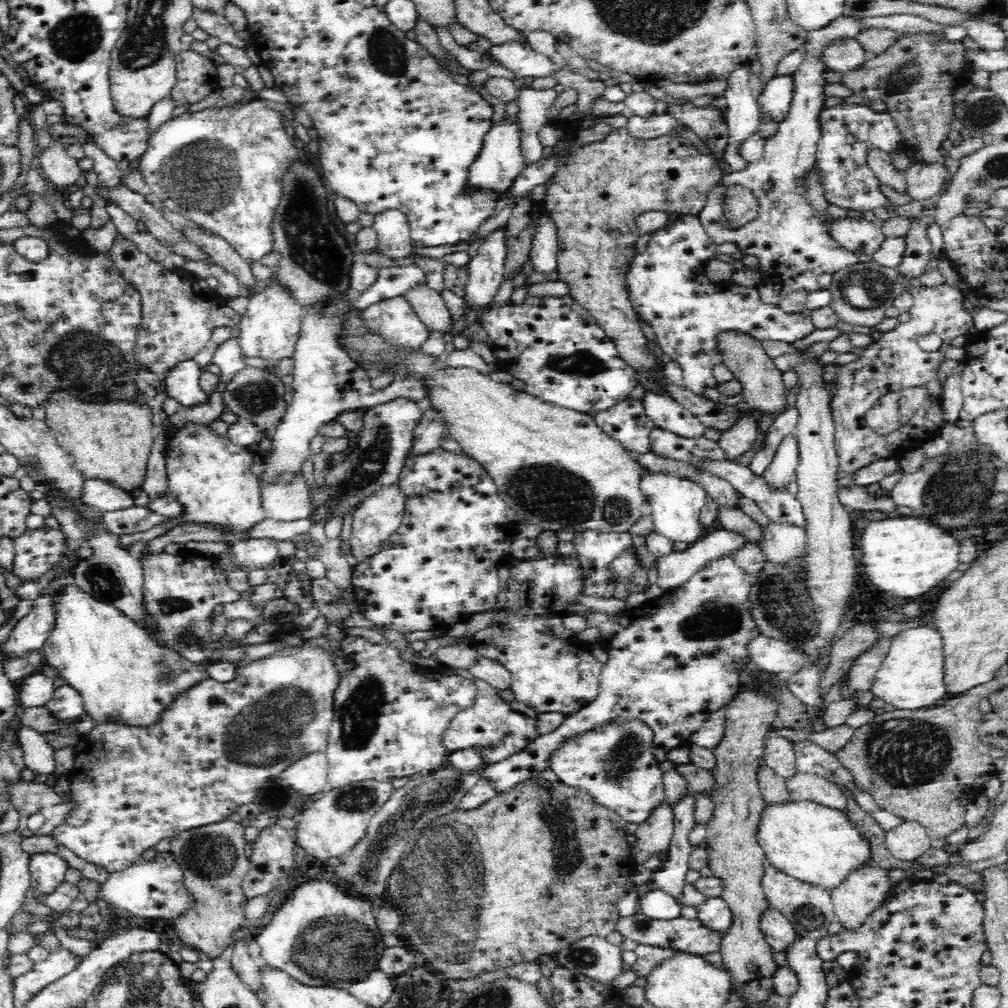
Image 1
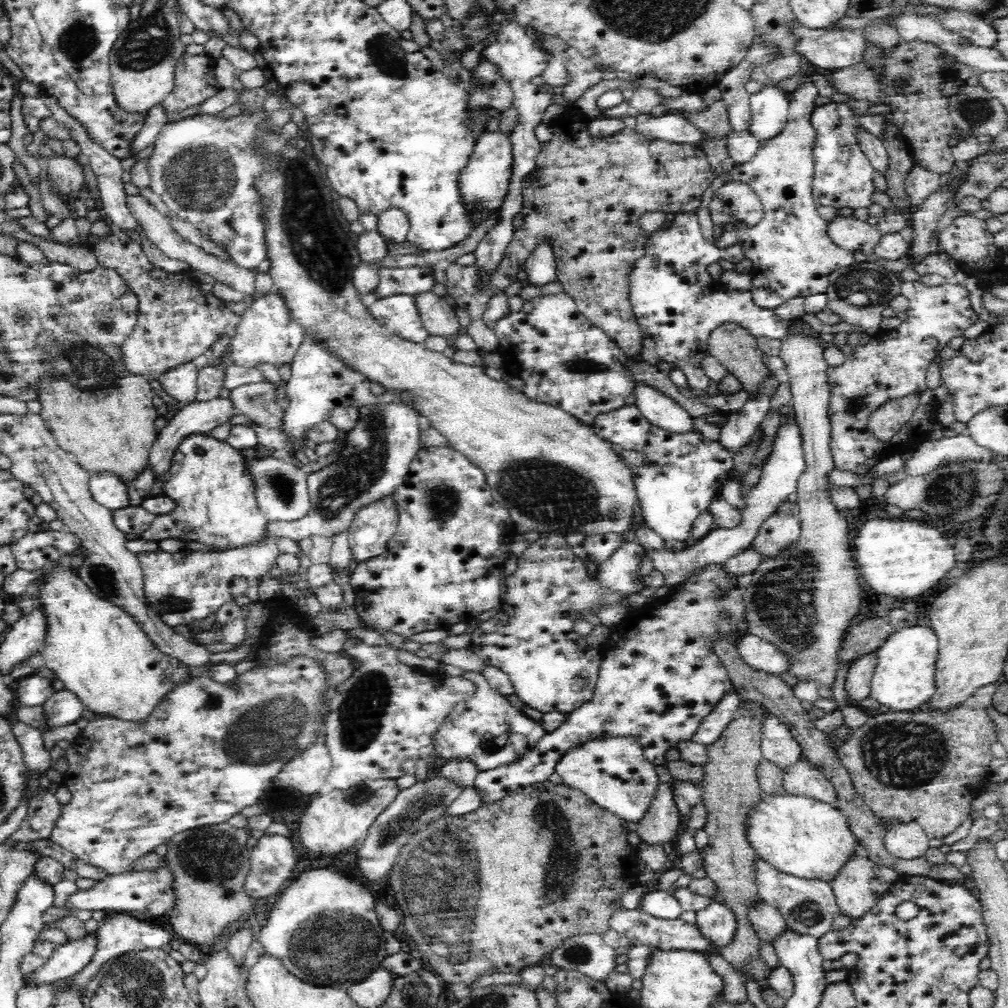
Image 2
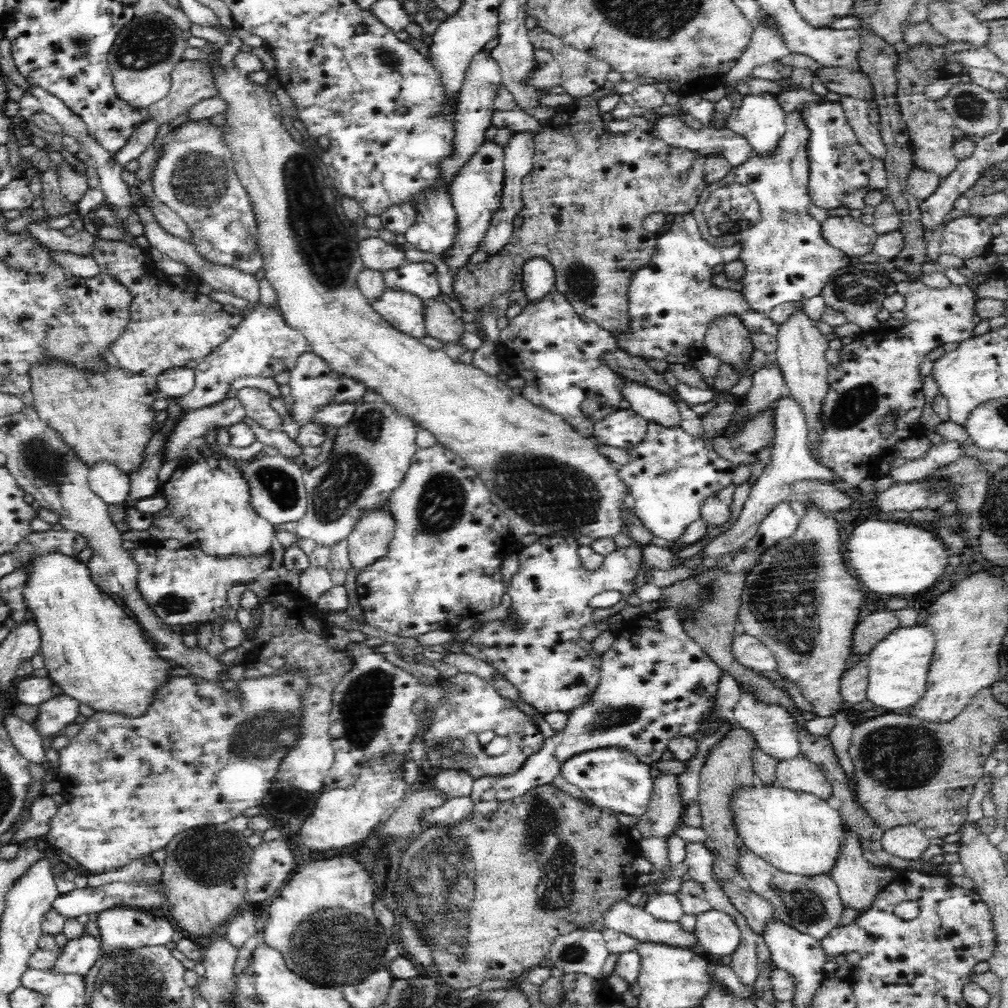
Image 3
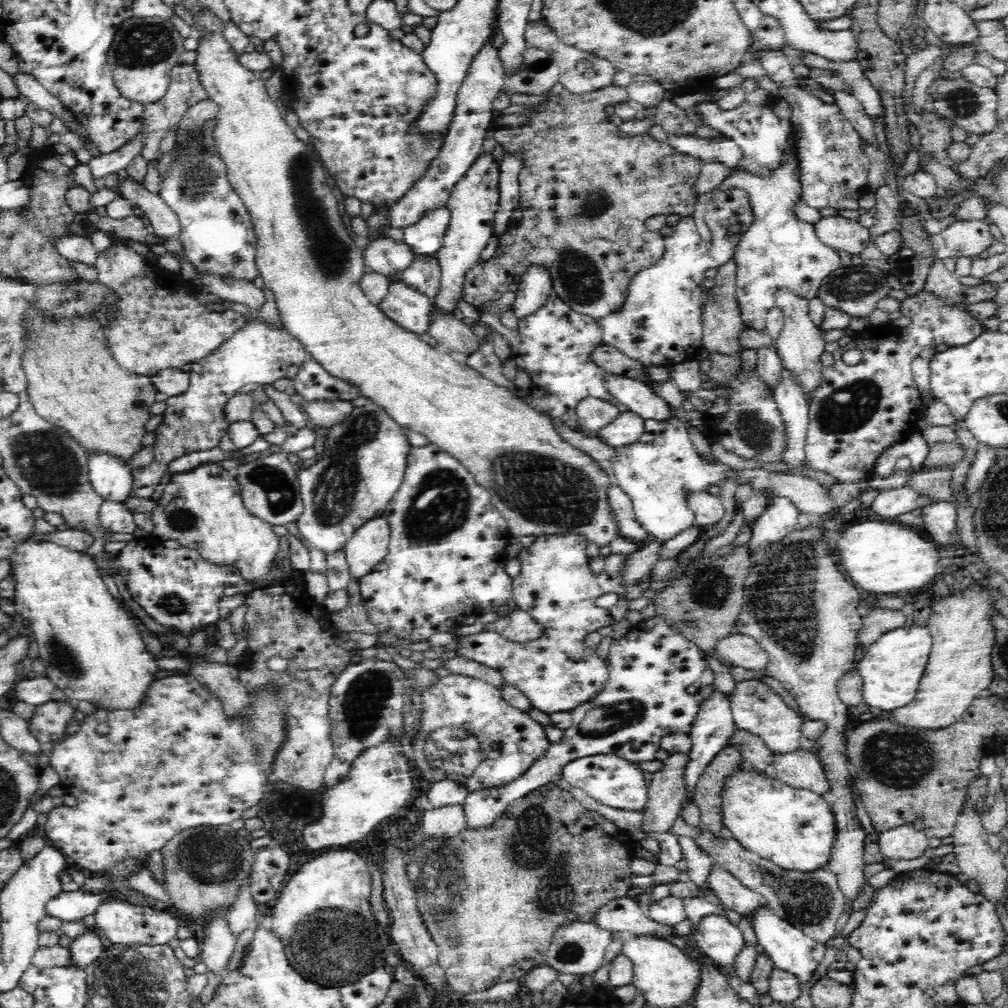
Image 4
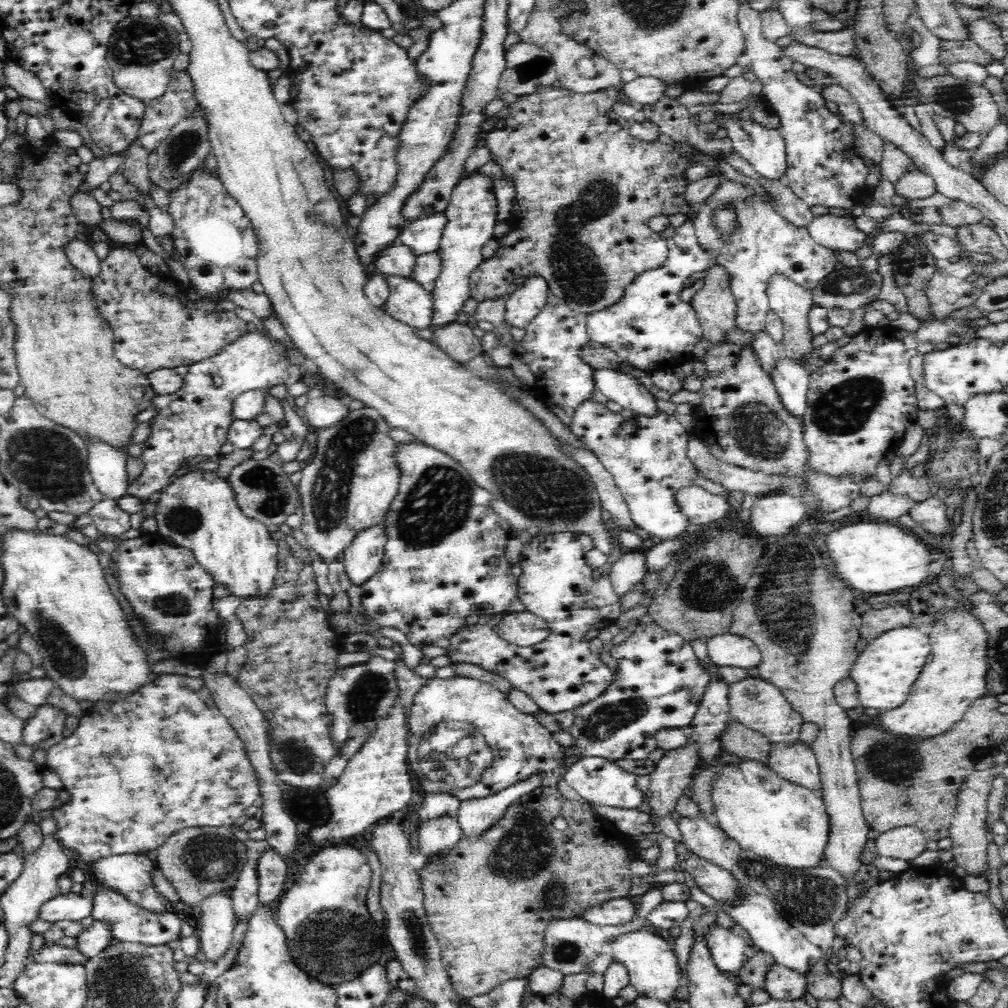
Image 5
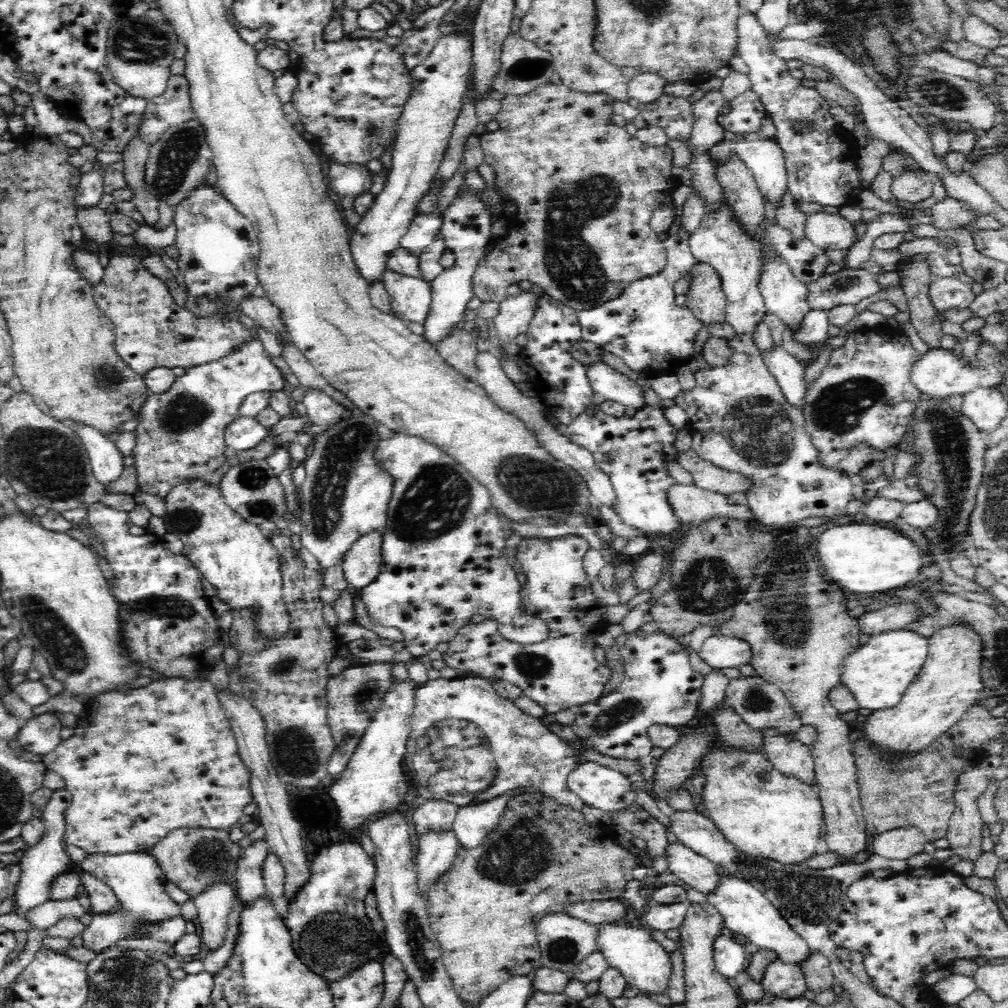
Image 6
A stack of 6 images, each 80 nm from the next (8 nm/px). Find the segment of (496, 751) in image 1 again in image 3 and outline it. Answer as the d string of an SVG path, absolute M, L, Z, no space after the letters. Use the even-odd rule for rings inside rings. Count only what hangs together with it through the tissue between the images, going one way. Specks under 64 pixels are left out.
M457 673L450 678L442 679L442 689L446 689L446 698L434 706L430 714L430 726L422 736L422 743L425 749L425 762L431 767L439 766L441 769L464 769L470 773L470 777L477 780L482 777L502 777L514 774L521 769L531 754L541 749L545 738L538 728L533 717L522 712L514 701L504 698L491 682L472 673ZM486 730L493 730L498 736L505 736L510 740L508 749L499 756L491 756L486 753L485 746L480 743L478 736Z

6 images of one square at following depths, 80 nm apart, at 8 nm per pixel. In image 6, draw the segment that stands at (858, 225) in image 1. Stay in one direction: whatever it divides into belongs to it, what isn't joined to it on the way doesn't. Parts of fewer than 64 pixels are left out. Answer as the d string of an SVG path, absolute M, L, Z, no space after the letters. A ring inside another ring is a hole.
M819 211L807 214L805 236L817 247L826 250L846 250L858 240L855 224L839 214Z

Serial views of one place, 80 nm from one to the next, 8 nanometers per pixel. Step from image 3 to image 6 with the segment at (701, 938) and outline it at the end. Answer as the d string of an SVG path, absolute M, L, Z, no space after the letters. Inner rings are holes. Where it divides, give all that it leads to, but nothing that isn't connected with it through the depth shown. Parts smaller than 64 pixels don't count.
M720 934L713 944L715 969L723 978L732 982L740 972L745 971L746 954L750 949L748 945L738 943L733 937Z

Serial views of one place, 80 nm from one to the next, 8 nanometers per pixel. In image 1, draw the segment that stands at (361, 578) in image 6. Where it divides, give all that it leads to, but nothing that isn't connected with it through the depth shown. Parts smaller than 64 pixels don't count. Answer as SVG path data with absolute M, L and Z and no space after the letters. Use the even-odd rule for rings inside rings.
M399 484L394 486L382 486L382 490L373 494L370 498L362 501L358 510L352 514L353 524L351 526L351 535L349 536L349 544L352 547L352 555L358 563L365 562L367 559L378 554L382 545L388 540L387 538L396 533L398 526L403 522L403 514L406 511L406 500Z

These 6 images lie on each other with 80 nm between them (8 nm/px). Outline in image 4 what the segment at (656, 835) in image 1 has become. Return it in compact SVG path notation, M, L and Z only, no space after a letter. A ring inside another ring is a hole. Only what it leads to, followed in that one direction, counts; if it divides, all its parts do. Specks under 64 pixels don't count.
M669 753L669 758L662 762L665 766L654 772L648 784L648 802L642 812L641 830L644 832L668 832L689 800L684 771L690 756Z

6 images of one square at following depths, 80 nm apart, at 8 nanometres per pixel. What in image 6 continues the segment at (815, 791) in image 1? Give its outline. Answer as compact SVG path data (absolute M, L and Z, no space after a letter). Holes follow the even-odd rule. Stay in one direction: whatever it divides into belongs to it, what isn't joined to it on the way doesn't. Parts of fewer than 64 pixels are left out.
M767 727L762 731L762 752L782 774L793 775L802 782L815 784L815 761L811 746L789 736L778 727Z

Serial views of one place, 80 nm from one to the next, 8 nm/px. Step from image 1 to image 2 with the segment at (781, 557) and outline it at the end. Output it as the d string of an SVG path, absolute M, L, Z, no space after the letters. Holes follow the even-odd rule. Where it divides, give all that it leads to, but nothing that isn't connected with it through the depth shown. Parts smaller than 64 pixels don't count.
M778 510L765 522L762 522L752 547L764 558L776 556L784 548L796 542L801 530L798 514Z

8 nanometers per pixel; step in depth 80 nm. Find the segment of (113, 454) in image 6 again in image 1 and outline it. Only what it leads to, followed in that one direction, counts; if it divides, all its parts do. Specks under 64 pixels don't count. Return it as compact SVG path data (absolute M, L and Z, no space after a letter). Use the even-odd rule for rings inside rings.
M86 479L82 502L88 507L102 512L123 510L134 505L134 498L130 493L114 486L114 483L102 479Z

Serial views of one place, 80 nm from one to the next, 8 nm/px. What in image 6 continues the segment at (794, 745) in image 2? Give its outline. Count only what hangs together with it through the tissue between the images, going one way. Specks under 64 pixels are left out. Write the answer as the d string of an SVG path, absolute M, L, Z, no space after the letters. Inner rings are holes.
M756 674L729 680L728 686L726 686L725 704L732 707L750 728L759 731L767 727L778 727L782 733L795 736L798 729L803 725L794 712L790 701L787 700L786 695L779 687L766 682Z

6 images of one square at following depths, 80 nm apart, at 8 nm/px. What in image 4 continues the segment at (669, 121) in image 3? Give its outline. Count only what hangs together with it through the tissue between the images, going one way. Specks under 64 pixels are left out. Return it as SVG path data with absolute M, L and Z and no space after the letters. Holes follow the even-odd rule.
M674 134L667 136L667 144L677 152L702 159L705 163L720 161L735 169L740 159L745 157L742 148L725 135L716 138L675 137Z

